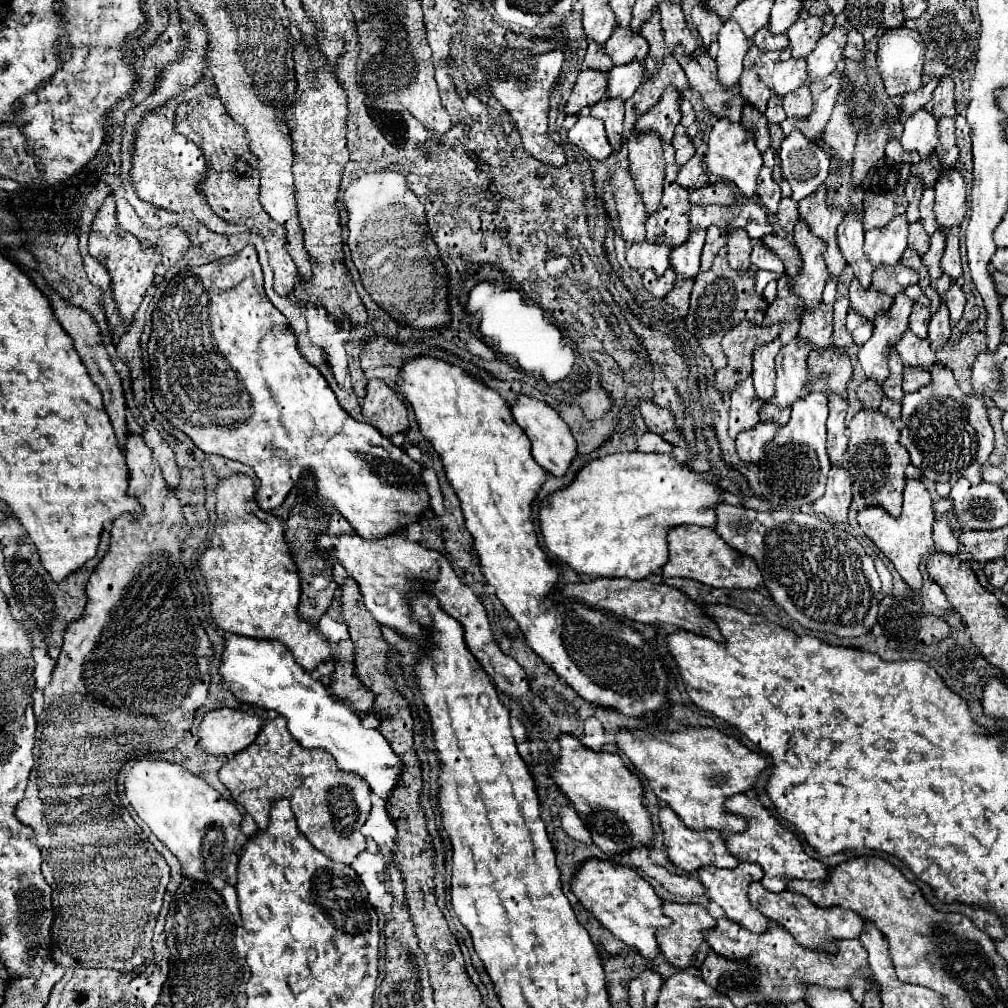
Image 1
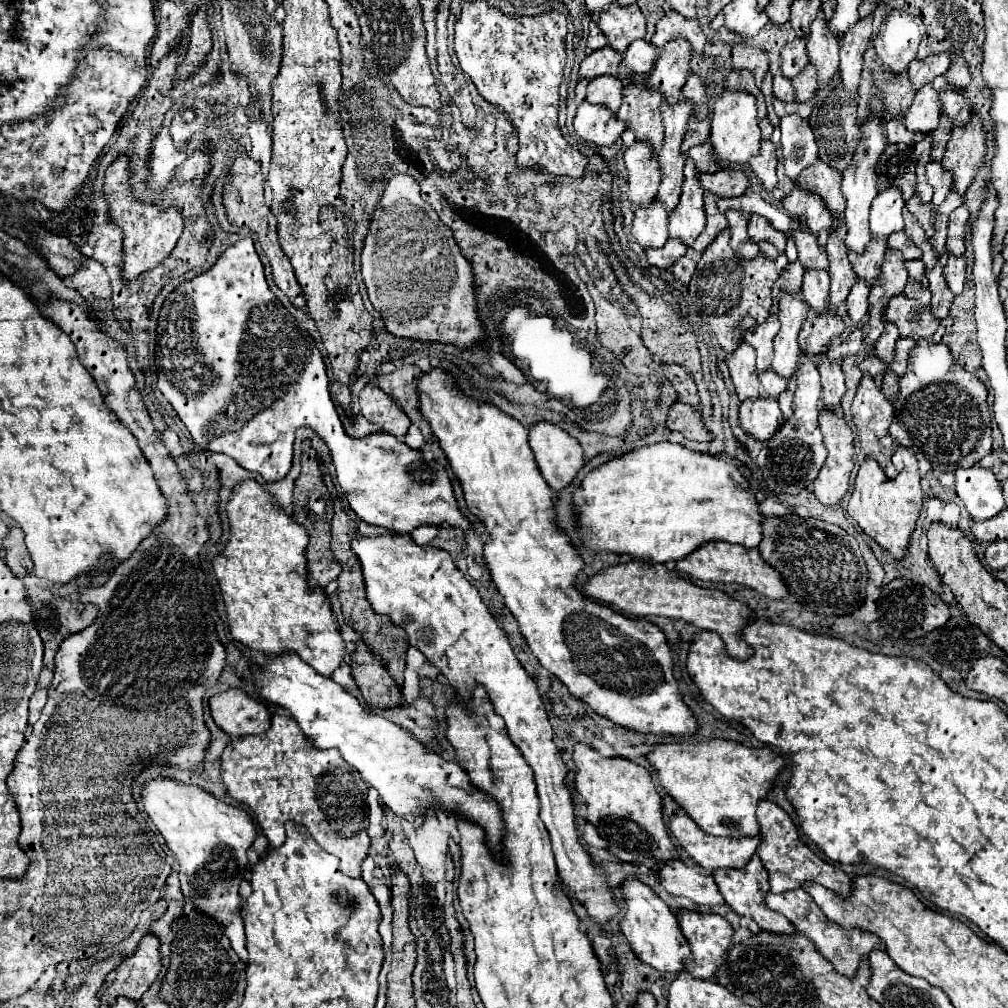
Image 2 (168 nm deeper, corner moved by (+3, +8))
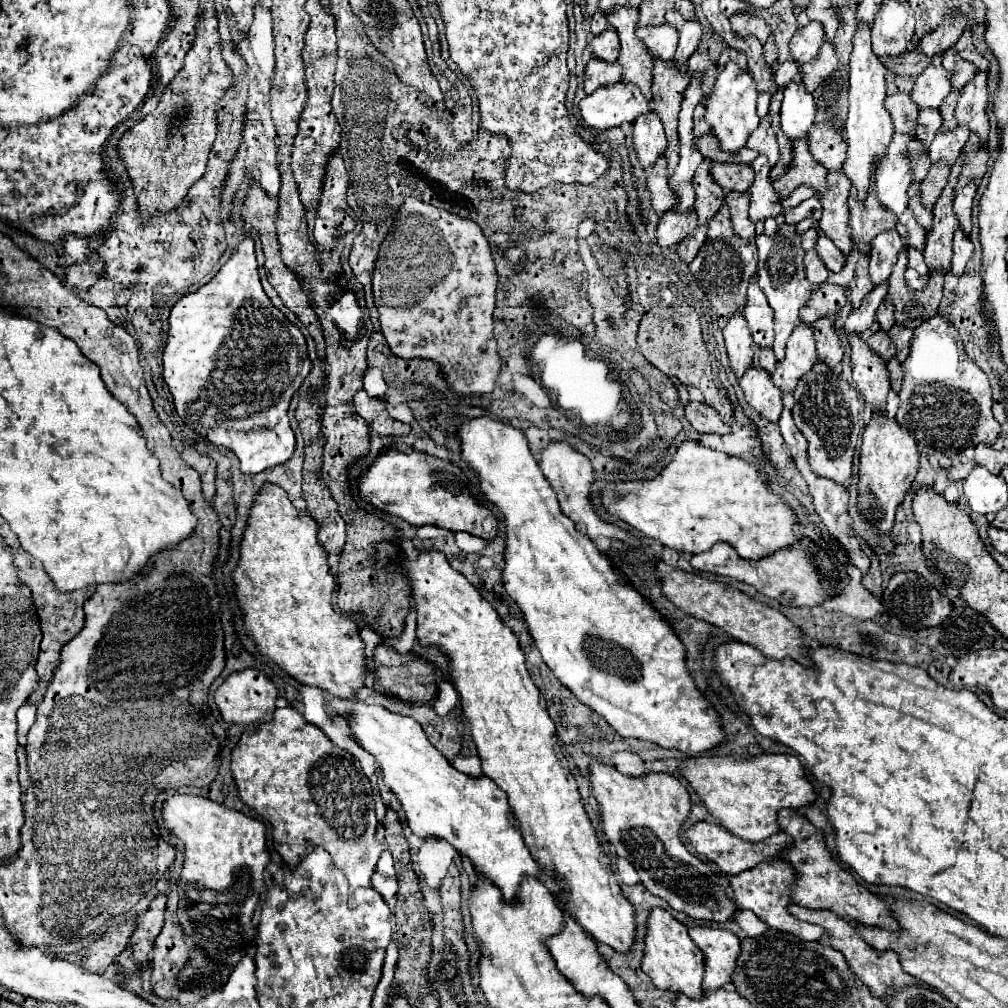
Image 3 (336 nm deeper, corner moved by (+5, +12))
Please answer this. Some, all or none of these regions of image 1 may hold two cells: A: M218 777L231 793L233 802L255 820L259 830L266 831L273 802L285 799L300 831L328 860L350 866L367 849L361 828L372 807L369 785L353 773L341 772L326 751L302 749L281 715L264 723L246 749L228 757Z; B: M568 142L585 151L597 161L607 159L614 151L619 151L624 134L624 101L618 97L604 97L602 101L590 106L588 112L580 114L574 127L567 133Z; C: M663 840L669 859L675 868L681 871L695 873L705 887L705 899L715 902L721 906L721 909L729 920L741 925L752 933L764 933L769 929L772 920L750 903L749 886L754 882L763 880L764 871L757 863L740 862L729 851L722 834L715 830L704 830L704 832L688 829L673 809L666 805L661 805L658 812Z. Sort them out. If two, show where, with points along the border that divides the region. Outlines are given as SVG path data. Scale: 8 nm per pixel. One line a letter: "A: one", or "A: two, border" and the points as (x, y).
A: one
B: two, border (588, 113), (601, 121), (608, 142), (614, 150)
C: two, border (739, 861), (732, 868), (707, 865), (695, 873)

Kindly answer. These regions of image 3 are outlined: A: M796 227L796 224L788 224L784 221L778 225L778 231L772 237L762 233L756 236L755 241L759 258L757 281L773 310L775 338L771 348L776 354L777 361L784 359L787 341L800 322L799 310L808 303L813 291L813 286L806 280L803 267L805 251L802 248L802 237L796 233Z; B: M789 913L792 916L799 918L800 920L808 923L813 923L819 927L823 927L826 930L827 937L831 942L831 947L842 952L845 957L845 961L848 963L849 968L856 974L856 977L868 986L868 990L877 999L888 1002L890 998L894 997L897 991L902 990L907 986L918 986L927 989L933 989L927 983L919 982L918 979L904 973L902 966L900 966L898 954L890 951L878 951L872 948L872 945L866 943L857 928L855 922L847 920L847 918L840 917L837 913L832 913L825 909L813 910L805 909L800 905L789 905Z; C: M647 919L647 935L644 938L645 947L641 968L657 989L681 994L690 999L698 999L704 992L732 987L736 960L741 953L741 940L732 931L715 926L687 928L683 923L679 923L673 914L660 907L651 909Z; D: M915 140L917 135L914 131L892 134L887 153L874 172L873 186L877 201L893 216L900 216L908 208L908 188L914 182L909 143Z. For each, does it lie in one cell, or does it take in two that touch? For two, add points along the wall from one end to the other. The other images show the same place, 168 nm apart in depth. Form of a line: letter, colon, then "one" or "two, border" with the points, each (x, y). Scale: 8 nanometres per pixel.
A: one
B: one
C: two, border (689, 928), (688, 934), (691, 940), (703, 955), (704, 974), (702, 987), (705, 991)
D: one

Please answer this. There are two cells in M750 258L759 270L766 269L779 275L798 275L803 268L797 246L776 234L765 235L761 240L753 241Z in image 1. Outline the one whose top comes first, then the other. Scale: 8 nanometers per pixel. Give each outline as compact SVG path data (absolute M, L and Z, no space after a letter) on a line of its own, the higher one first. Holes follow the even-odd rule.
M776 234L765 235L760 242L769 247L783 261L785 274L789 276L798 275L803 268L803 261L799 249L794 243L790 243L785 237Z
M753 241L751 251L751 261L753 265L757 265L758 269L766 269L769 272L785 274L785 267L783 261L769 249L763 242Z

